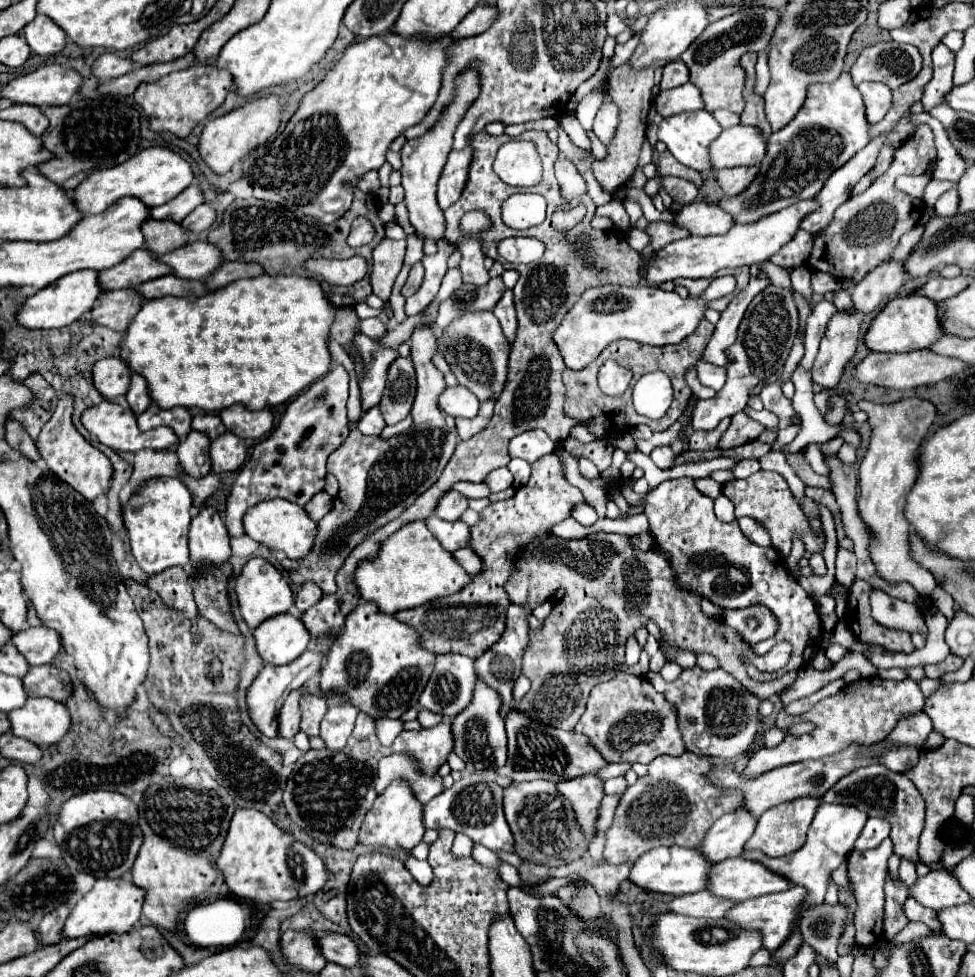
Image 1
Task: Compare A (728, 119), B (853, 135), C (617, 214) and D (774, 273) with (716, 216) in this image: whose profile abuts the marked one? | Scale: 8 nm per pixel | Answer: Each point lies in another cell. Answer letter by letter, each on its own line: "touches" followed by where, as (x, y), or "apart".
A: apart
B: touches (727, 212)
C: apart
D: apart

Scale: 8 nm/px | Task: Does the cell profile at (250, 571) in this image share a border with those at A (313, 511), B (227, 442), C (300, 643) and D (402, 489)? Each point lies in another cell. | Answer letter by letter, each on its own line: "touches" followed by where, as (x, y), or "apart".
A: apart
B: apart
C: touches (269, 618)
D: touches (286, 576)

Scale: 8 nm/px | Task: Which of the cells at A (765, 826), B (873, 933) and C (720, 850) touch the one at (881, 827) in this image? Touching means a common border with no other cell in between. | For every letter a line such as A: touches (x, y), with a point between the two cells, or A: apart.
A: apart
B: touches (871, 848)
C: apart

